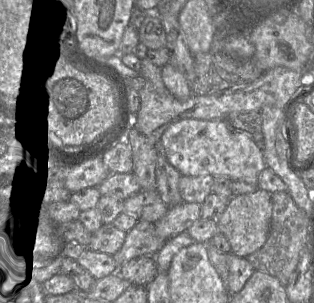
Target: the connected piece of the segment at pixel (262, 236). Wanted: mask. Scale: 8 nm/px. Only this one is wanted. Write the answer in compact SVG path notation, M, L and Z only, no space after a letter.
M258 188L253 193L230 198L225 211L217 219L217 225L219 232L227 237L233 254L246 258L265 244L269 234L272 209L272 194L263 189Z

